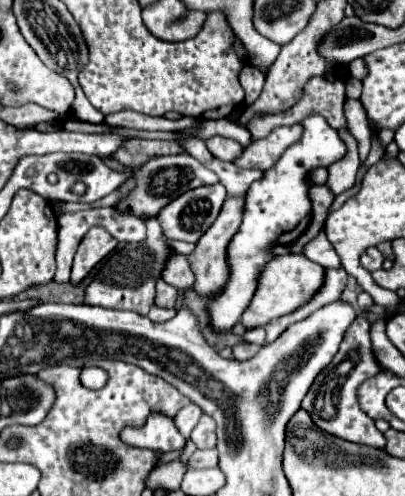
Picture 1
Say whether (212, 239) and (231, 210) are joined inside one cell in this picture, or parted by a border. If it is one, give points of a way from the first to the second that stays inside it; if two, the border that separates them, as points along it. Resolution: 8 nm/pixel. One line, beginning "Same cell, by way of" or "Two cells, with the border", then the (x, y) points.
Same cell, by way of (211, 239)

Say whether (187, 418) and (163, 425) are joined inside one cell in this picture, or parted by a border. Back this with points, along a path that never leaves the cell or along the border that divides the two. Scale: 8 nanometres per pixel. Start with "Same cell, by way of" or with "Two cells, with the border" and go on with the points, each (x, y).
Two cells, with the border (173, 416), (176, 427), (178, 427), (178, 431), (181, 431), (182, 435), (189, 441)

